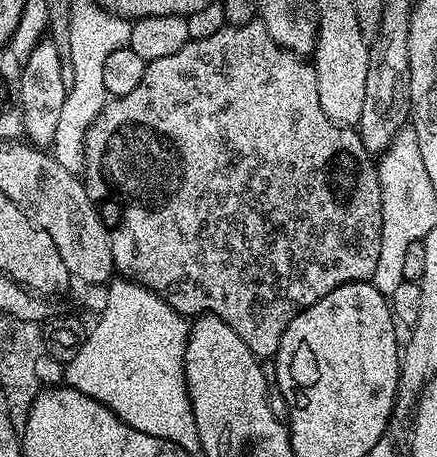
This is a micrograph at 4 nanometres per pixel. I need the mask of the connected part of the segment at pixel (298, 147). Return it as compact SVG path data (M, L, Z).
M253 20L244 23L242 26L229 26L227 24L220 26L219 30L214 30L211 34L204 35L203 38L198 38L198 36L191 37L190 41L184 44L184 48L180 48L180 52L172 52L172 56L160 56L160 60L152 60L146 63L144 74L140 79L138 87L133 88L132 92L129 92L127 95L111 97L107 101L105 108L100 112L100 116L96 116L92 128L88 128L86 133L84 181L88 196L94 203L102 204L102 201L114 202L115 208L118 209L118 219L115 220L114 226L112 222L109 232L114 269L119 275L141 282L143 286L154 290L180 315L216 315L217 318L224 320L233 328L236 336L240 336L240 340L244 340L244 344L248 344L248 348L252 348L252 352L259 360L270 360L273 359L275 352L280 348L280 340L284 336L288 324L297 314L304 312L304 308L316 304L316 300L328 296L328 292L332 292L338 286L343 286L345 282L364 282L373 279L376 272L376 259L380 257L382 189L380 188L375 159L370 152L365 150L357 129L336 126L332 120L328 120L328 116L324 116L324 108L320 108L320 92L316 88L316 72L313 65L305 57L296 55L290 50L285 50L280 44L276 44L276 40L272 40L272 36L268 36L268 32L261 20Z

